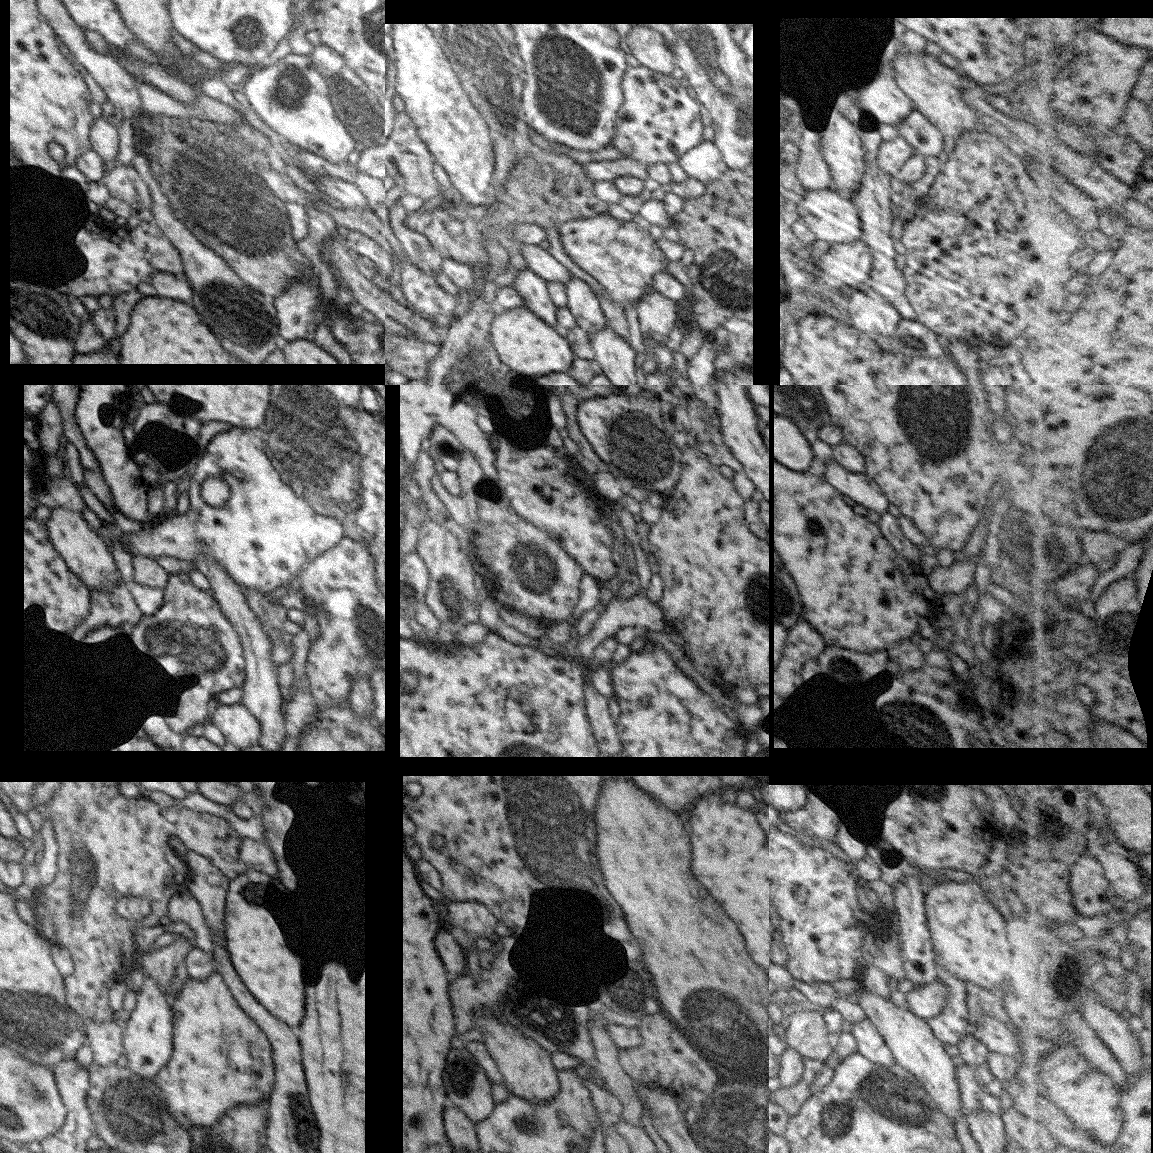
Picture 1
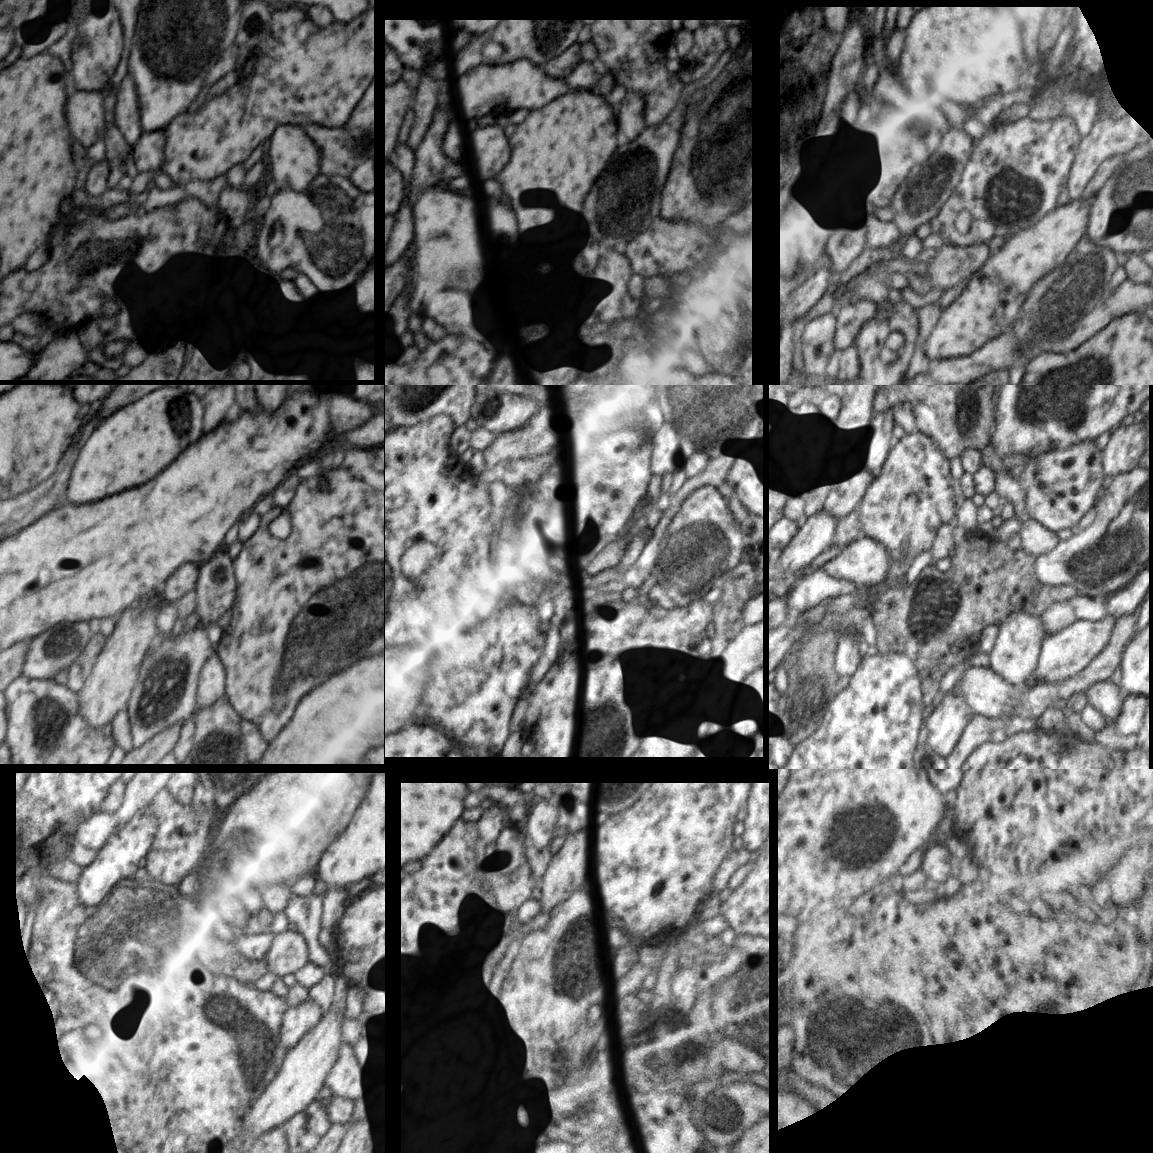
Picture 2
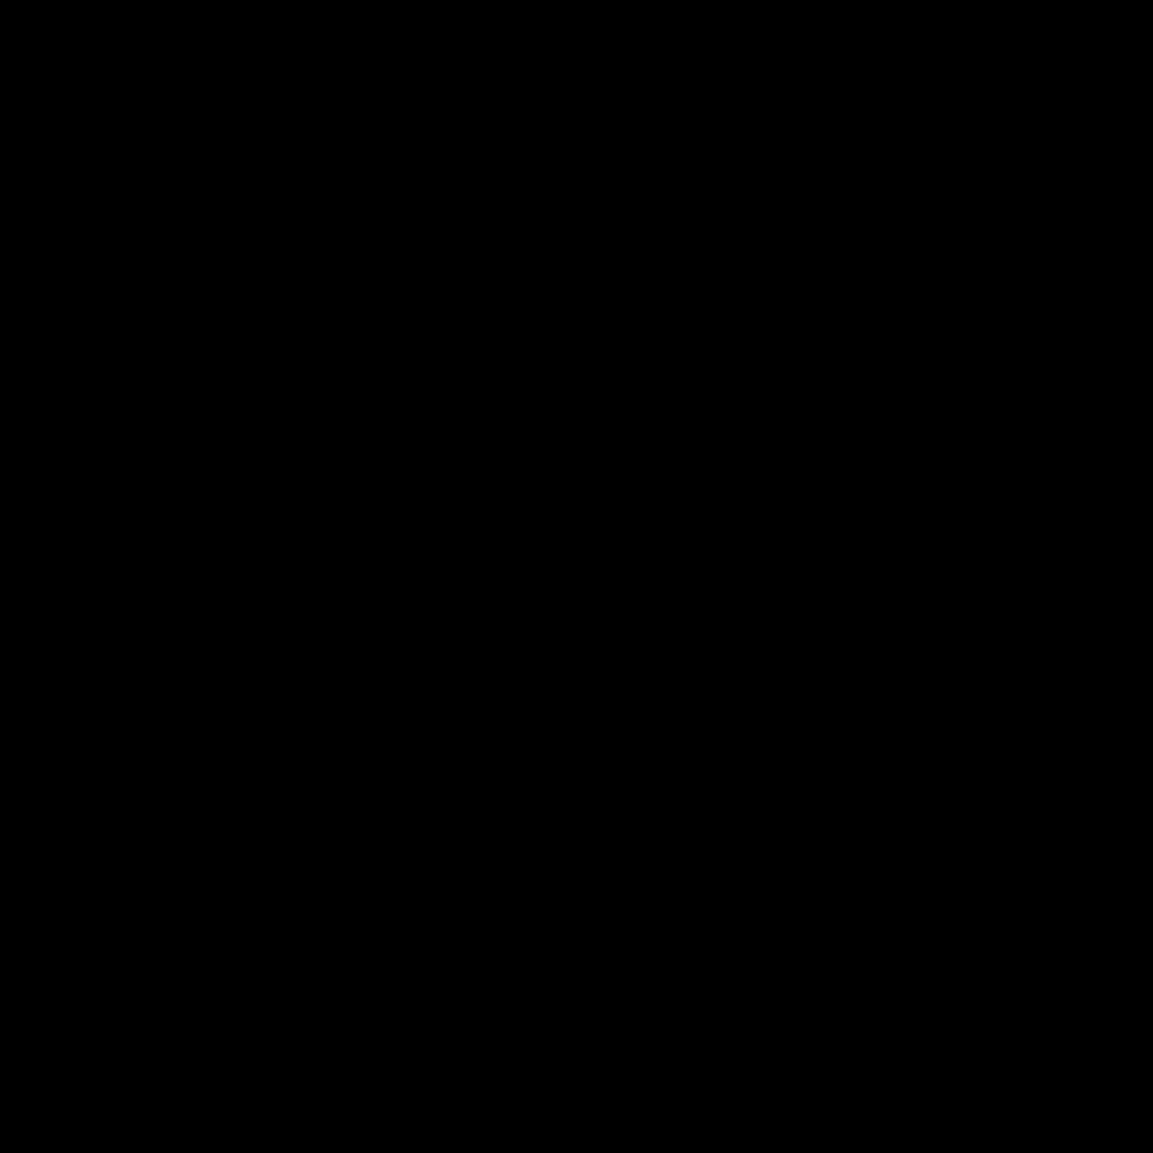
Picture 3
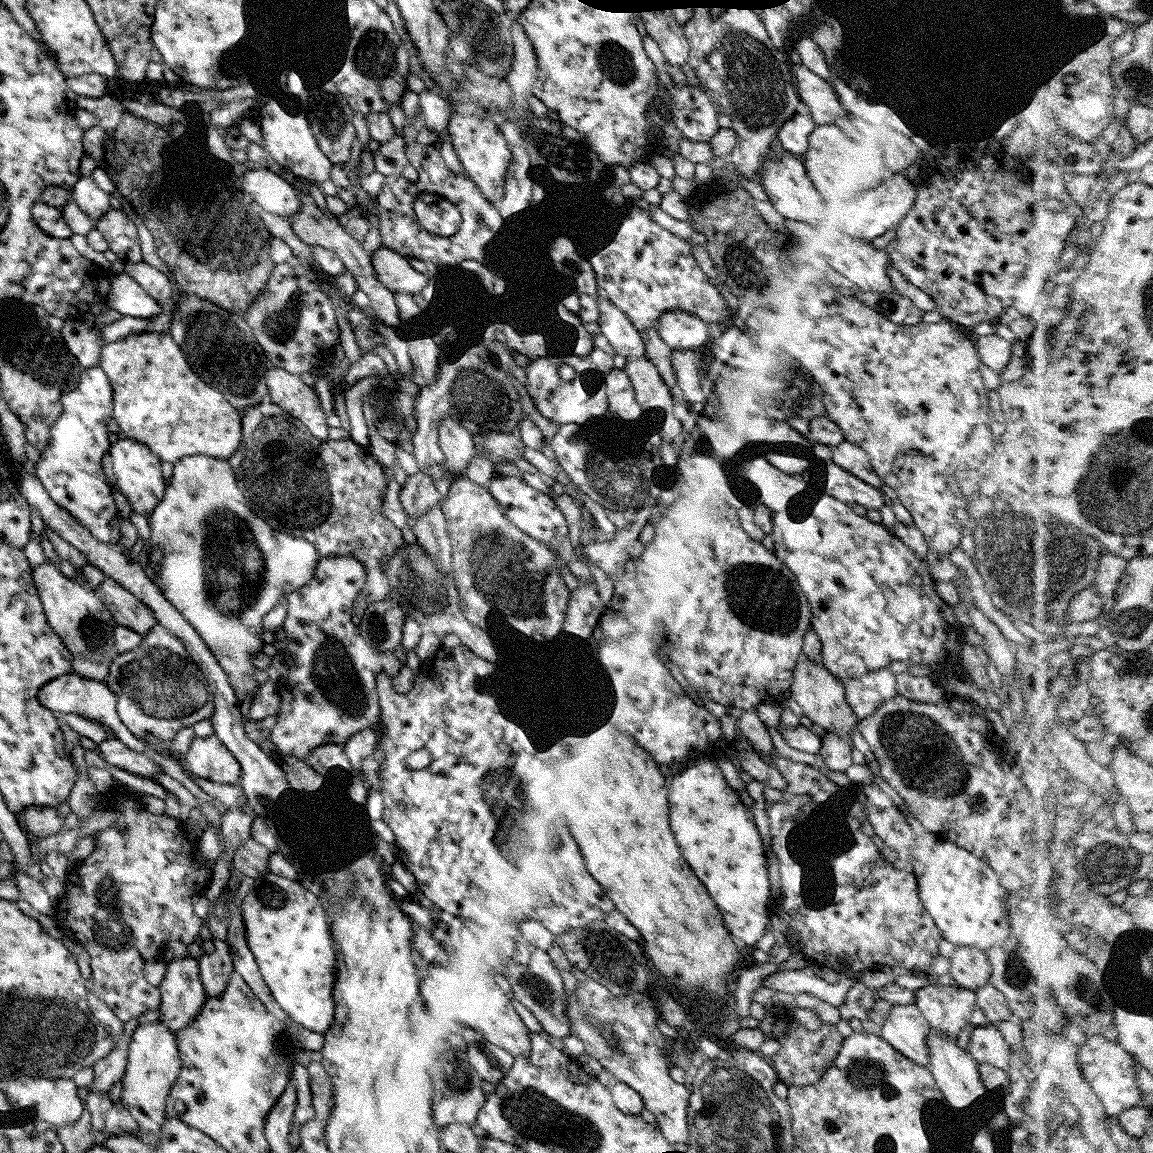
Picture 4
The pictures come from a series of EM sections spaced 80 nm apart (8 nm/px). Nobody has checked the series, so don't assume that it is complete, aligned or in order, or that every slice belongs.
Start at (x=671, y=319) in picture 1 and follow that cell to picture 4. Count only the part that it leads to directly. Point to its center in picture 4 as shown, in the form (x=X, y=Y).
(x=680, y=331)

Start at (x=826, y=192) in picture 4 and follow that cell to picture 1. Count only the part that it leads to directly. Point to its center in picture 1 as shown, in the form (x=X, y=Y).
(x=842, y=147)

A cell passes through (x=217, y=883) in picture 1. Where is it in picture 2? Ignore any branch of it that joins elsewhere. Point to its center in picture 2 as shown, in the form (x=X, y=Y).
(x=159, y=370)

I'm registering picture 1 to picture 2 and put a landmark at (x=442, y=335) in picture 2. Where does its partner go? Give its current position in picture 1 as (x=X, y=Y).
(x=302, y=585)

